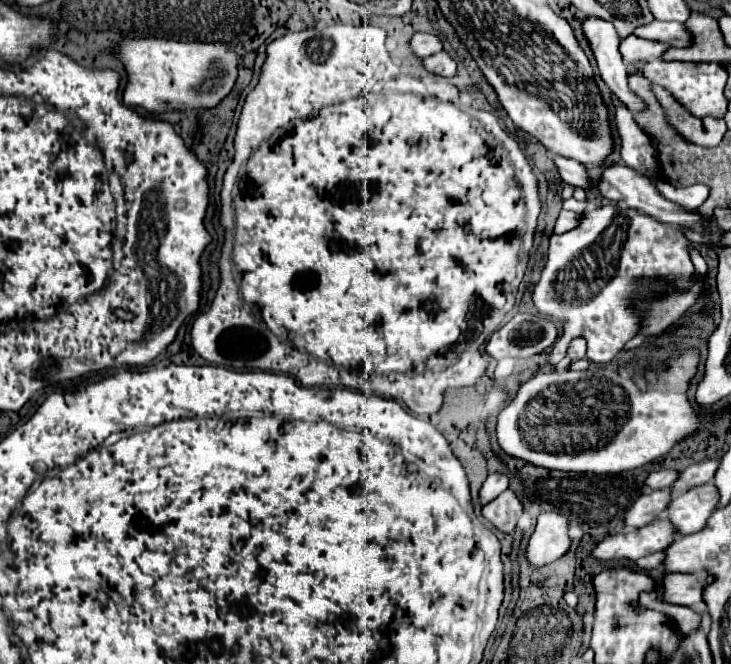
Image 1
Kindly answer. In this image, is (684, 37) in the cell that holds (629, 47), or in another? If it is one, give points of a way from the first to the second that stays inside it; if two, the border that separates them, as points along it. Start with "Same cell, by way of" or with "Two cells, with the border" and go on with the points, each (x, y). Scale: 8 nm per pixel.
Two cells, with the border (633, 35), (639, 36), (640, 38), (646, 40), (653, 40), (656, 42), (666, 43), (669, 44), (671, 47)

